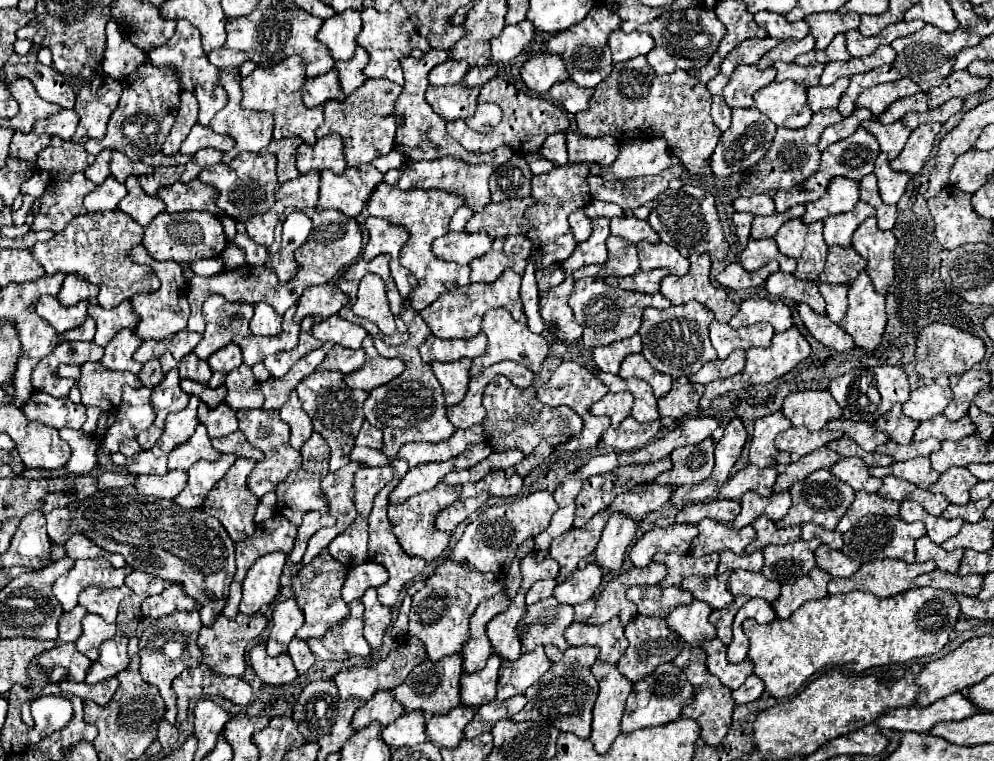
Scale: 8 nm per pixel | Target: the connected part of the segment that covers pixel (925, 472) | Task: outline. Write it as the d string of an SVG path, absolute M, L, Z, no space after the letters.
M914 458L914 460L906 460L906 462L894 462L886 468L870 468L870 474L872 476L878 476L878 478L884 478L884 476L898 476L898 478L904 478L908 482L914 482L916 486L928 490L938 478L940 474L930 466L930 460L928 458Z

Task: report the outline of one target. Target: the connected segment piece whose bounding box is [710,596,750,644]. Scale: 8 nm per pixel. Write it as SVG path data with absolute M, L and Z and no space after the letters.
M740 596L740 598L736 598L732 604L728 604L726 608L714 610L714 612L710 614L710 622L716 626L718 638L720 638L724 644L730 644L730 642L732 642L732 622L734 622L734 616L736 616L736 612L738 612L748 600L750 600L748 596Z

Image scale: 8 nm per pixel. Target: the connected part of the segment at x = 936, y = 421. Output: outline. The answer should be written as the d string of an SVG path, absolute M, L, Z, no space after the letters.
M936 414L926 422L920 422L920 426L916 428L914 440L926 440L926 438L936 438L936 440L962 440L970 434L976 432L976 426L970 422L968 416L952 422L948 420L944 414Z

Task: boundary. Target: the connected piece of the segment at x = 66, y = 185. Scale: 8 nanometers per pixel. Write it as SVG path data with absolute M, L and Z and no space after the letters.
M82 172L74 174L70 180L54 180L48 184L44 196L40 198L40 212L32 222L32 230L64 230L68 222L80 214L86 214L82 204L84 196L96 188Z

